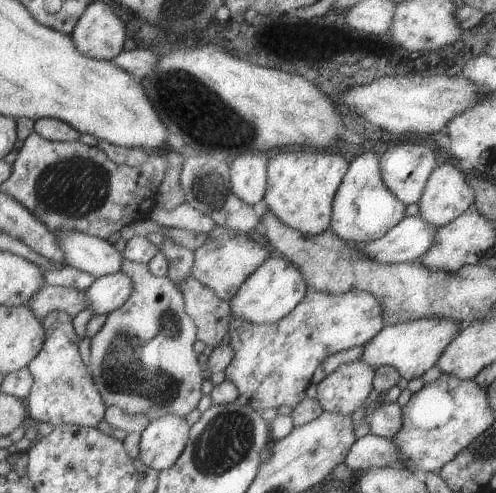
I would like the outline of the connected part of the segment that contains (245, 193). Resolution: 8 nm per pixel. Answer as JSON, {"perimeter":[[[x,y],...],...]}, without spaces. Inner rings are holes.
{"perimeter":[[[261,153],[237,155],[230,163],[233,191],[240,200],[253,206],[264,198],[268,161]]]}

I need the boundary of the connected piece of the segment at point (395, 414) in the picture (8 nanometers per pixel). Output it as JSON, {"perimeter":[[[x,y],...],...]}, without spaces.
{"perimeter":[[[382,401],[379,408],[373,409],[366,417],[370,434],[392,439],[402,430],[402,408],[398,403]]]}

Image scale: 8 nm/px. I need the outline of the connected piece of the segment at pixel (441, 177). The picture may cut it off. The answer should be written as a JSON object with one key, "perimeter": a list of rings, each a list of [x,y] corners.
{"perimeter":[[[447,163],[436,166],[418,200],[418,215],[434,228],[440,228],[473,208],[474,190],[464,180],[468,171]]]}

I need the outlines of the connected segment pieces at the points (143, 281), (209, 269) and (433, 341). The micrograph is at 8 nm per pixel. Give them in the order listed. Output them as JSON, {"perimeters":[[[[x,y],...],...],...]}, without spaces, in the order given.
{"perimeters":[[[[128,259],[122,260],[122,269],[132,278],[134,290],[130,298],[128,298],[120,308],[114,310],[112,314],[107,315],[102,330],[91,337],[91,362],[89,368],[90,373],[93,375],[93,381],[100,391],[107,407],[118,406],[118,408],[121,408],[124,412],[128,412],[128,414],[142,414],[142,416],[146,416],[146,418],[151,421],[162,418],[162,416],[166,416],[166,414],[177,414],[178,416],[186,417],[194,408],[197,408],[198,402],[203,396],[200,387],[205,381],[204,370],[202,370],[202,364],[199,363],[198,354],[194,348],[195,342],[198,341],[198,326],[196,326],[194,320],[188,316],[188,312],[186,312],[185,309],[184,295],[170,277],[155,277],[150,270],[148,270],[148,265],[132,262]]],[[[216,225],[207,234],[208,240],[204,242],[204,246],[194,251],[195,260],[191,275],[204,286],[214,290],[222,300],[230,302],[238,292],[238,288],[244,284],[244,280],[256,272],[272,254],[268,248],[258,244],[249,234],[236,232],[225,226]]],[[[421,318],[388,324],[365,344],[360,360],[370,364],[372,368],[380,368],[384,365],[393,366],[406,384],[410,380],[421,378],[426,370],[436,365],[444,348],[462,327],[463,324],[456,324],[454,320],[446,320],[446,318]]]]}

